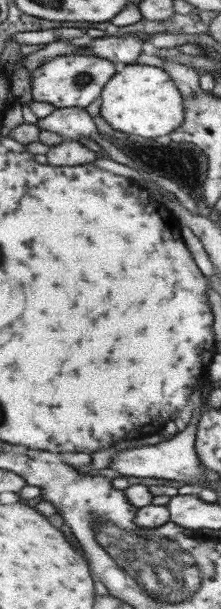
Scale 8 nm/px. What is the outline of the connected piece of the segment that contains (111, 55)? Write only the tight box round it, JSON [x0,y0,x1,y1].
[79,34,145,65]

